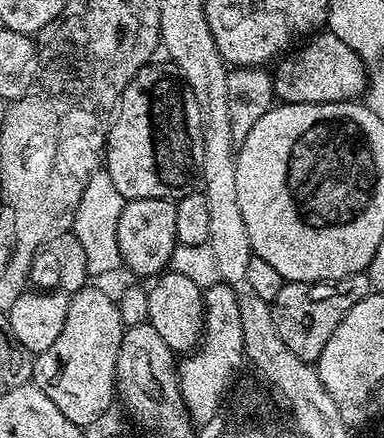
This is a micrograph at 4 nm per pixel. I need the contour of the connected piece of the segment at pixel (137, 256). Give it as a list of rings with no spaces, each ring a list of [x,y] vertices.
[[[164,197],[160,199],[127,200],[120,211],[120,219],[116,223],[116,231],[114,234],[116,235],[118,256],[121,264],[123,266],[127,265],[138,276],[135,278],[157,278],[169,266],[172,251],[179,245],[176,239],[176,207],[174,206],[174,201]]]

